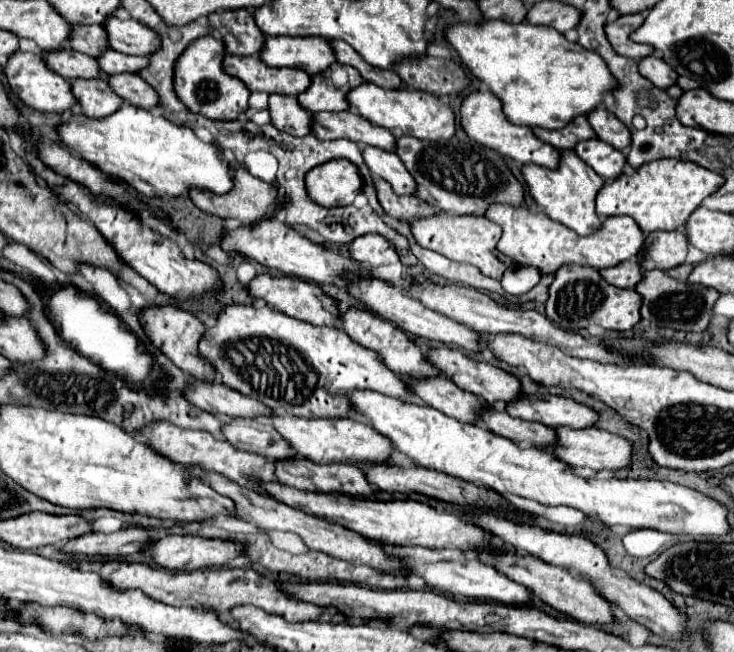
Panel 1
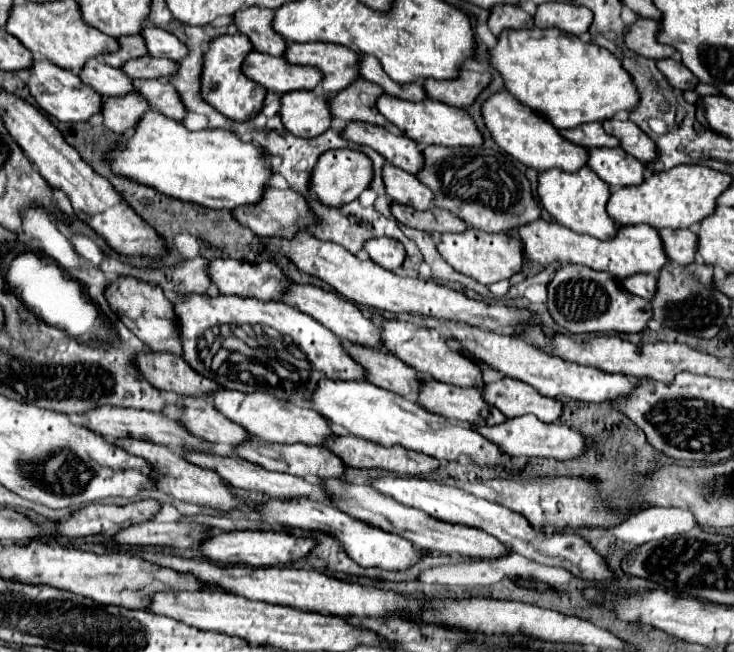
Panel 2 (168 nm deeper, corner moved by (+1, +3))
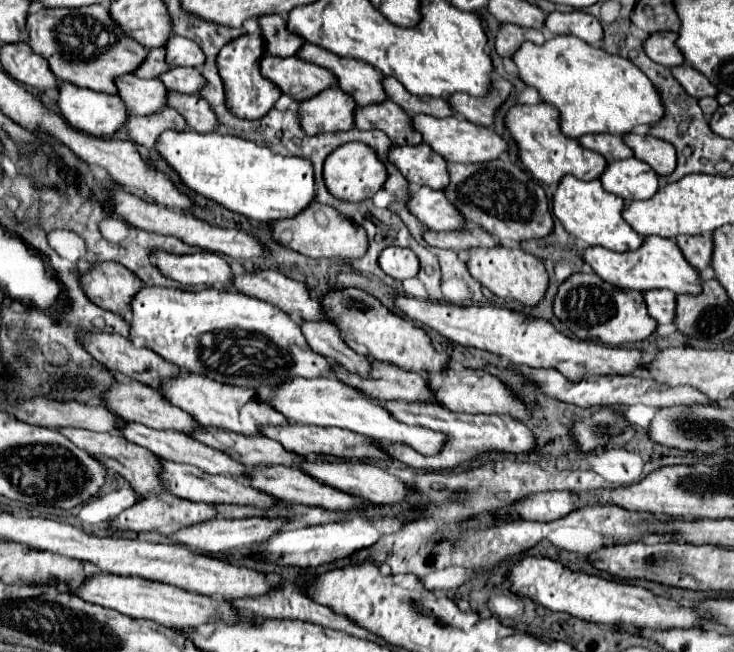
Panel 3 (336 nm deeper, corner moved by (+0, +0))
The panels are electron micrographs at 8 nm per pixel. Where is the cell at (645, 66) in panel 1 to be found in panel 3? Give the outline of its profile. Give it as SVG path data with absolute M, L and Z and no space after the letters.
M678 65L672 69L676 81L686 89L686 93L690 93L692 97L696 99L702 99L702 97L716 97L718 95L718 89L702 75L698 73L696 69L692 69L690 65Z

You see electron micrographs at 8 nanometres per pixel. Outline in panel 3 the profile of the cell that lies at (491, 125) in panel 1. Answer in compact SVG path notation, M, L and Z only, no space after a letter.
M550 103L516 105L506 115L506 127L518 143L520 161L532 173L532 177L546 185L558 185L564 175L574 175L582 181L598 179L606 169L606 159L596 151L582 147L576 139L566 137L560 131L560 111Z

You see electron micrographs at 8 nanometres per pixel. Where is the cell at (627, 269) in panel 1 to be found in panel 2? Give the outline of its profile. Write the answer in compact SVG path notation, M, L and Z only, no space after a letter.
M633 274L625 280L621 280L623 288L629 290L631 294L643 296L643 298L653 298L655 294L655 284L657 284L657 274Z

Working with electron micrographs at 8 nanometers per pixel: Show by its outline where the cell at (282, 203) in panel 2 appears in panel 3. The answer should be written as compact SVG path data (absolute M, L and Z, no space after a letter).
M312 203L306 211L302 211L294 219L274 221L272 229L274 229L274 239L278 243L308 257L360 259L366 255L366 249L368 249L368 237L360 225L350 221L346 215L342 215L334 207L320 205L320 203Z

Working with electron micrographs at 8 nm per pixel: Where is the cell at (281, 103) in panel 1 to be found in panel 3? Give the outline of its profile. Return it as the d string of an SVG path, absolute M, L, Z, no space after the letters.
M330 87L316 97L302 101L300 123L310 135L326 131L350 131L354 127L356 101L340 87Z

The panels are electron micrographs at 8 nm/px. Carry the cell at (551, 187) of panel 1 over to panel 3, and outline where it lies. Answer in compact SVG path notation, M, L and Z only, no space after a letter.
M566 175L554 193L554 215L560 219L560 223L570 235L582 239L590 247L600 245L616 253L638 249L644 243L644 237L634 233L634 229L630 229L630 225L624 221L622 209L624 209L622 197L606 193L598 179L582 181L576 179L574 175Z

